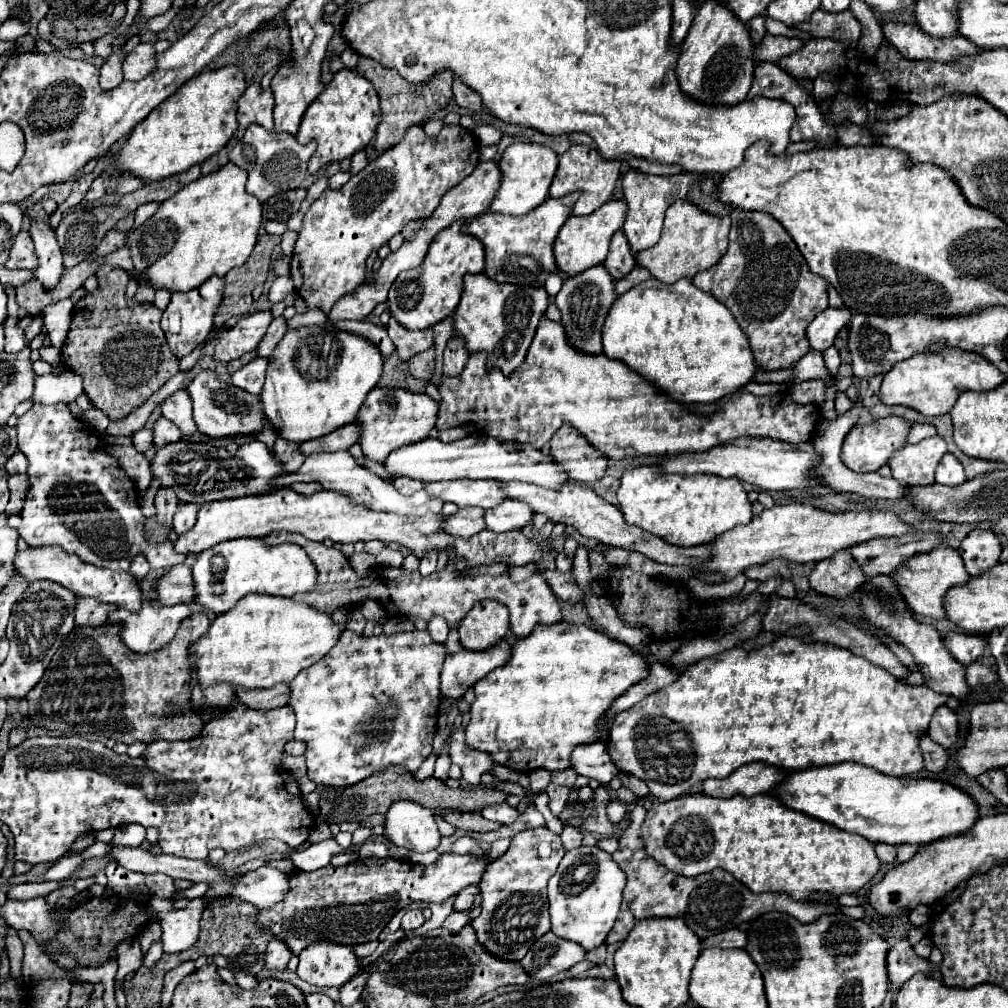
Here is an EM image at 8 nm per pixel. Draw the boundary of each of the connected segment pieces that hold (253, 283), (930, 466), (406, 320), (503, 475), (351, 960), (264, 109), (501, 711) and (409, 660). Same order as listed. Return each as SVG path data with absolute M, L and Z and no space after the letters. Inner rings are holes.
M265 235L257 241L257 247L249 255L243 267L237 267L225 275L225 295L223 303L215 315L215 327L221 327L227 319L245 315L251 311L253 289L267 279L269 255L275 245L281 243L277 235Z
M941 435L923 439L915 445L905 445L893 461L889 461L891 475L907 485L933 485L935 467L945 453L947 445Z
M457 221L445 231L441 231L425 253L425 259L419 267L403 271L389 289L389 307L391 315L407 329L427 329L453 315L461 293L463 293L463 275L481 273L485 267L485 255L481 241L473 235L463 233L465 221Z
M473 435L455 443L443 443L439 439L423 439L417 443L395 449L383 463L391 473L391 479L409 477L419 481L441 481L441 479L497 479L497 481L529 481L547 489L559 489L569 477L553 463L551 457L539 449L521 443L501 443L487 435Z
M315 941L299 953L297 975L307 983L321 987L345 985L357 975L357 957L353 947L329 941Z
M249 85L245 89L245 93L241 95L241 99L237 101L237 121L239 121L239 129L235 131L235 137L241 139L241 135L245 133L245 127L249 127L251 123L263 125L267 131L273 131L273 93L271 89L261 89L259 85Z
M559 621L559 623L551 623L551 625L545 625L545 623L539 623L535 625L535 629L531 631L531 635L523 637L523 639L513 639L511 641L511 657L509 661L503 665L503 667L497 667L493 669L493 673L489 673L483 681L477 681L475 683L475 701L471 705L471 723L469 727L465 729L465 735L467 735L467 745L473 747L473 749L479 749L479 751L487 751L493 755L493 759L505 767L511 767L511 769L517 769L517 771L523 771L523 773L529 773L537 767L543 767L543 769L549 769L549 771L557 771L557 769L567 769L569 767L569 755L571 755L571 749L579 743L591 743L591 741L597 741L597 733L595 733L595 725L599 721L599 717L605 715L605 711L609 709L609 705L613 703L613 699L617 699L621 693L625 693L633 683L637 683L639 679L645 679L645 671L647 671L647 661L637 655L633 649L625 647L623 643L617 643L613 639L609 639L605 633L599 633L591 627L585 627L585 625L575 625L575 623L569 623L569 621Z
M343 631L335 647L315 665L301 671L291 687L289 705L297 715L295 739L307 745L305 763L307 775L317 785L349 787L373 773L385 771L391 765L405 767L417 773L421 763L433 753L433 737L437 731L437 713L441 703L439 693L439 673L447 653L443 643L435 643L427 631L409 631L395 635L371 635L363 637L353 631ZM373 723L381 723L381 731L371 731Z

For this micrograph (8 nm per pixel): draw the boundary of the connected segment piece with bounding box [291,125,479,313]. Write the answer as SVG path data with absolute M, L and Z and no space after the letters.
M413 125L397 145L383 151L377 159L369 161L367 167L353 175L341 189L325 189L323 195L305 213L303 229L299 233L291 261L291 279L297 293L305 299L307 307L321 307L327 313L337 299L357 289L365 281L363 273L367 257L381 245L385 245L393 235L399 235L409 221L423 221L431 217L445 191L465 179L477 167L477 163L479 141L461 125L445 125L437 137L429 137L423 131L423 125Z

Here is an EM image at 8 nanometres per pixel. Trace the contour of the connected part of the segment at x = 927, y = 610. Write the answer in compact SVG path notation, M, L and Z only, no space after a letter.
M945 545L945 547L935 547L933 551L925 553L925 555L915 555L913 559L909 559L909 563L905 563L905 567L901 567L901 571L893 573L893 577L897 577L897 587L901 591L901 595L905 595L905 601L909 603L911 611L923 617L931 617L931 619L947 619L945 613L945 595L951 587L957 585L965 585L971 575L965 571L963 567L963 559L957 553L957 549Z

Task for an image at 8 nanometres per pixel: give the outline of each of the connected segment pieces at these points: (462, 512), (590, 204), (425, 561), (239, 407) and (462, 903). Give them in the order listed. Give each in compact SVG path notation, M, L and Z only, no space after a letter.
M463 507L455 515L443 519L443 531L451 537L471 539L481 529L485 529L481 507Z
M571 145L559 157L559 169L555 173L555 179L551 183L549 193L553 193L553 197L563 197L567 193L581 191L581 197L575 203L573 213L575 215L589 215L611 199L613 189L617 185L617 179L621 175L621 167L623 167L623 161L607 161L597 153L597 149L593 149L589 145Z
M429 551L423 559L421 559L421 565L419 565L419 573L421 575L429 575L429 573L433 573L435 571L435 567L437 567L437 551Z
M201 369L197 377L187 385L187 393L193 401L193 419L199 431L209 437L227 437L227 435L253 435L259 437L273 451L275 429L265 423L265 413L261 411L259 395L251 395L235 385L221 381L215 371Z
M465 887L463 891L459 891L459 895L455 899L455 911L471 909L477 895L479 895L479 887Z

